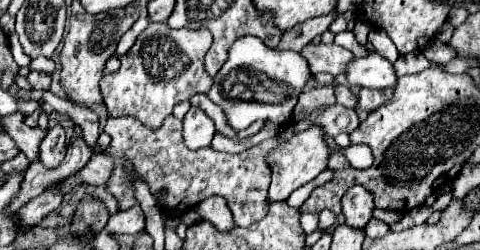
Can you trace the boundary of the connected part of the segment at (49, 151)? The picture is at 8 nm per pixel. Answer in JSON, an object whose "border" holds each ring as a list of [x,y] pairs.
{"border":[[[55,125],[47,131],[45,139],[41,141],[41,149],[39,149],[39,161],[53,169],[57,167],[65,157],[65,129],[61,125]]]}

